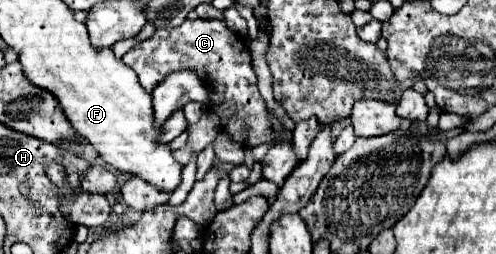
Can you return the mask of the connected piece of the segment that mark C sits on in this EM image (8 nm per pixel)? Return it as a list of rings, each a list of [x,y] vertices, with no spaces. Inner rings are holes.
[[[185,19],[185,23],[177,29],[159,29],[151,39],[125,53],[123,63],[135,69],[141,87],[149,93],[163,83],[163,77],[167,77],[171,71],[191,67],[203,85],[213,85],[209,95],[211,111],[221,117],[221,129],[227,131],[233,141],[245,147],[255,147],[261,143],[271,145],[275,141],[275,133],[267,119],[265,101],[257,89],[257,75],[251,65],[249,49],[243,37],[235,35],[229,27],[225,27],[223,21]]]

